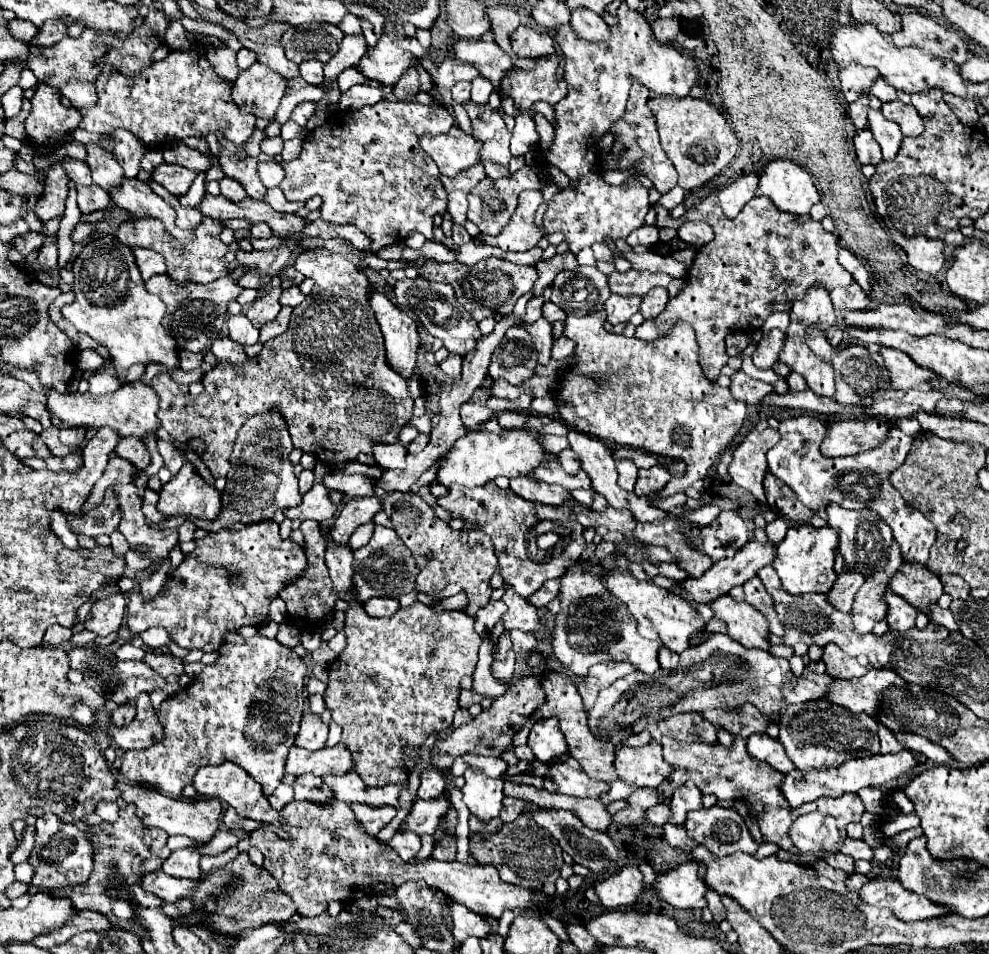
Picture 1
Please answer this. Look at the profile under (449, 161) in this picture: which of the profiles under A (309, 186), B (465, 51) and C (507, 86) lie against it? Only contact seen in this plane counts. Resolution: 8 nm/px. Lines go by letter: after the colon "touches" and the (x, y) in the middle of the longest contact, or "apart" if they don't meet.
A: touches (429, 155)
B: apart
C: apart

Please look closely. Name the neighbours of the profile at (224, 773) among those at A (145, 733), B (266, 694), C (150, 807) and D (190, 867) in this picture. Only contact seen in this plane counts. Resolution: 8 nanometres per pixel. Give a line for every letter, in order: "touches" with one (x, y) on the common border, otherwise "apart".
A: apart
B: touches (241, 767)
C: touches (214, 799)
D: apart

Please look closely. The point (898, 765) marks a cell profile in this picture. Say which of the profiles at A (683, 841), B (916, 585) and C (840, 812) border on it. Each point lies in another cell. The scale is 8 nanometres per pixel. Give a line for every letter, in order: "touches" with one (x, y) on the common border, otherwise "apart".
A: apart
B: apart
C: touches (848, 792)

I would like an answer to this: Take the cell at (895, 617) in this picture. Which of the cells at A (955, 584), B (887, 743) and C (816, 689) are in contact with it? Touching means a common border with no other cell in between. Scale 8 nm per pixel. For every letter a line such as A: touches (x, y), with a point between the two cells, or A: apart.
A: apart
B: apart
C: apart

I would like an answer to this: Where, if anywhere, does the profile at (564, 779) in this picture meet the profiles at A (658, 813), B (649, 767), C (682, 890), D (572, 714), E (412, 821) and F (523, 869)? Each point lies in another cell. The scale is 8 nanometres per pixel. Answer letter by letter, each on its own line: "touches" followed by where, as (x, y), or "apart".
A: apart
B: touches (604, 792)
C: apart
D: touches (589, 776)
E: apart
F: apart

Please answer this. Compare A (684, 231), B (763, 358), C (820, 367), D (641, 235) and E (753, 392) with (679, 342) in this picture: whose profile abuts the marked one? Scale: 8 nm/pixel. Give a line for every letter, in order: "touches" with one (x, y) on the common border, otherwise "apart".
A: apart
B: apart
C: apart
D: apart
E: touches (735, 398)

